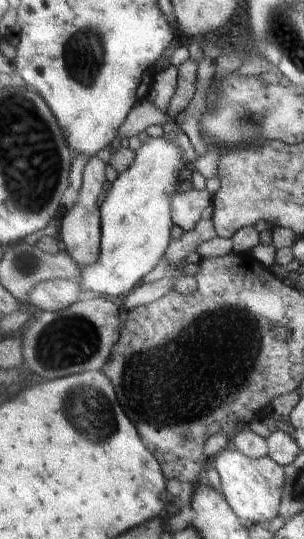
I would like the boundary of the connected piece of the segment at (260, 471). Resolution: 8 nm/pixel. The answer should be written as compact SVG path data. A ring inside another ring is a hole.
M229 446L213 460L223 485L223 493L238 516L248 522L270 522L281 514L286 469L271 456L252 458L237 448Z

